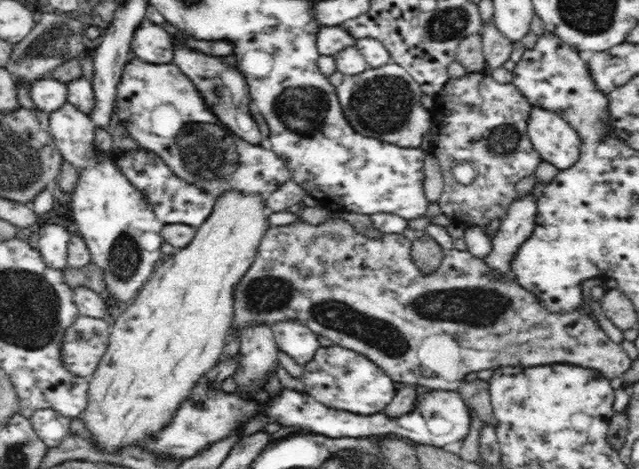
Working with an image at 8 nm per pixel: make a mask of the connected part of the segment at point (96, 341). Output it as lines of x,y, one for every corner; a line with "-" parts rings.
79,316
61,340
65,367
80,378
92,377
109,344
111,326
104,319

